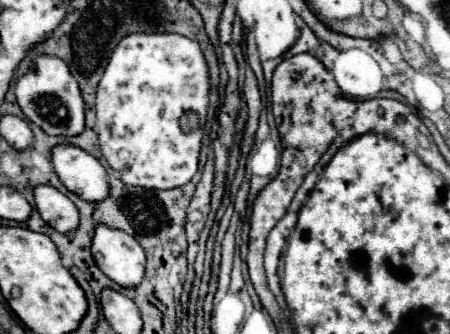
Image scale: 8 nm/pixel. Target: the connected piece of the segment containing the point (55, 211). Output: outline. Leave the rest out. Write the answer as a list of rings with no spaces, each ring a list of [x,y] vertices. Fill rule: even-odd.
[[[37,186],[35,188],[35,206],[41,218],[55,228],[59,234],[71,234],[79,228],[79,212],[75,204],[61,194],[57,188],[51,186]]]

